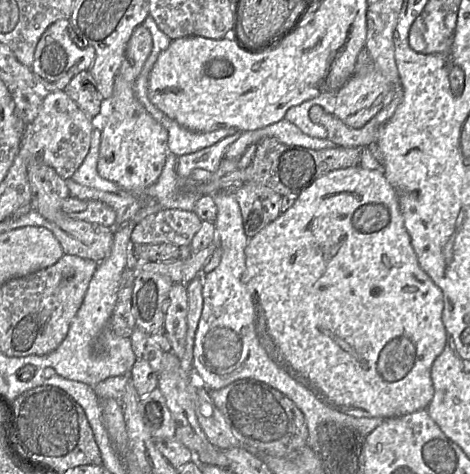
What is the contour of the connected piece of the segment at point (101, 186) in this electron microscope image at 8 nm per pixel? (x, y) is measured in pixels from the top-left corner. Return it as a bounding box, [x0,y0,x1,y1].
[70,128,122,192]

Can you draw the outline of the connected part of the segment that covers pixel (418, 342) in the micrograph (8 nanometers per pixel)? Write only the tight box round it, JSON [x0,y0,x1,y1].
[242,165,447,419]

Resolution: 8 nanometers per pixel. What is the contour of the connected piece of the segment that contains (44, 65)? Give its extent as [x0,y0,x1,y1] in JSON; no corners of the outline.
[31,19,95,93]

